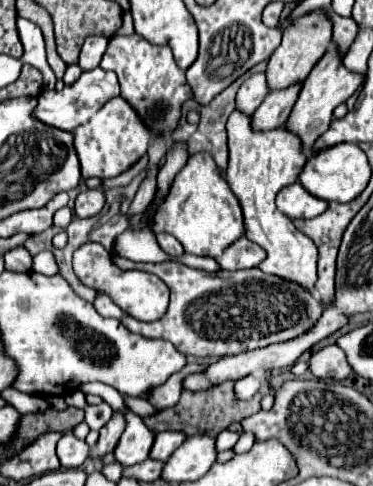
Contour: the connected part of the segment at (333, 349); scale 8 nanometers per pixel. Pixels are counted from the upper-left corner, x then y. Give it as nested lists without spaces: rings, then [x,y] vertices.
[[[327,345],[321,351],[317,351],[311,357],[309,367],[311,367],[311,373],[321,379],[327,379],[327,377],[345,379],[353,371],[347,357],[345,357],[345,351],[337,345]]]

